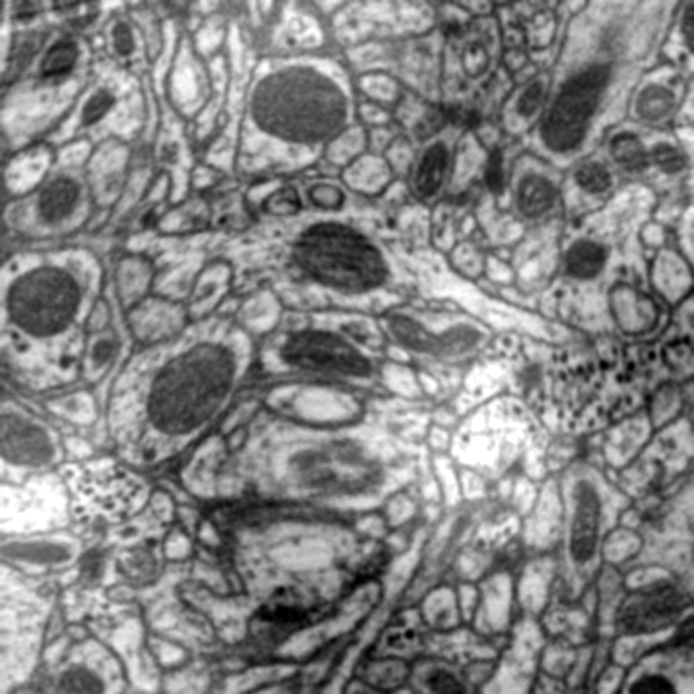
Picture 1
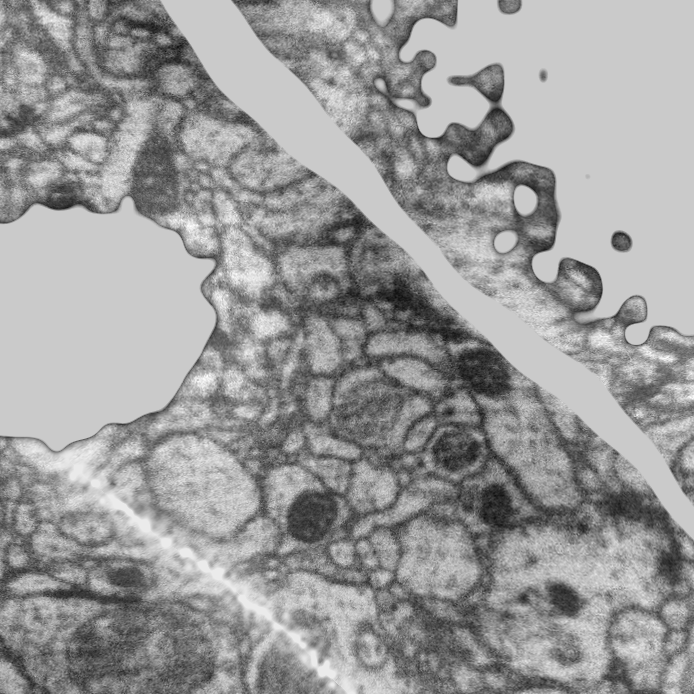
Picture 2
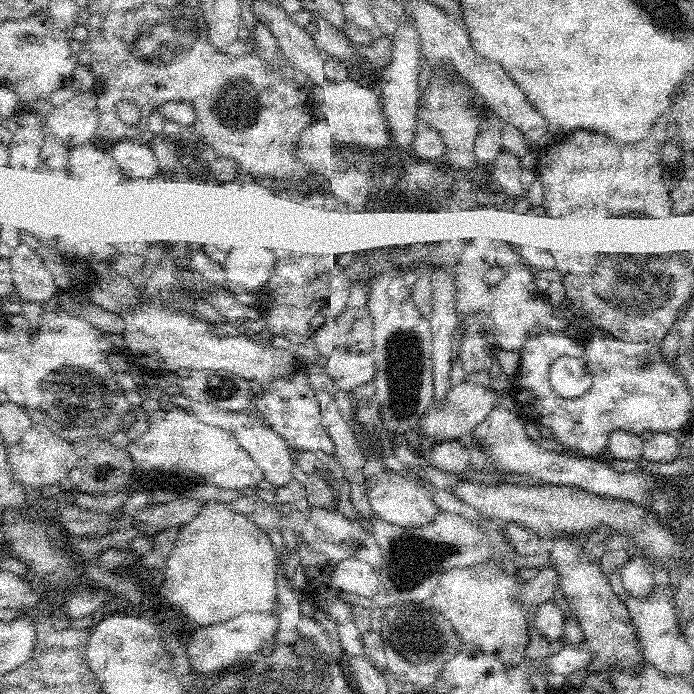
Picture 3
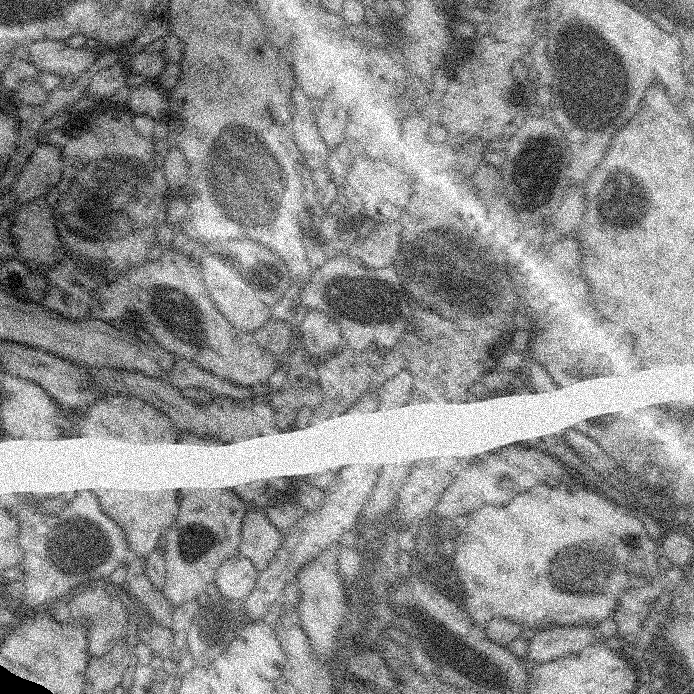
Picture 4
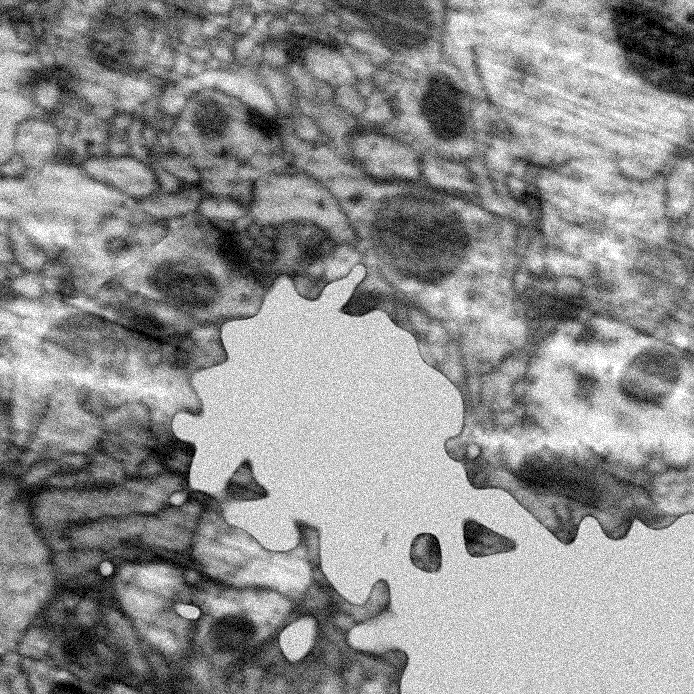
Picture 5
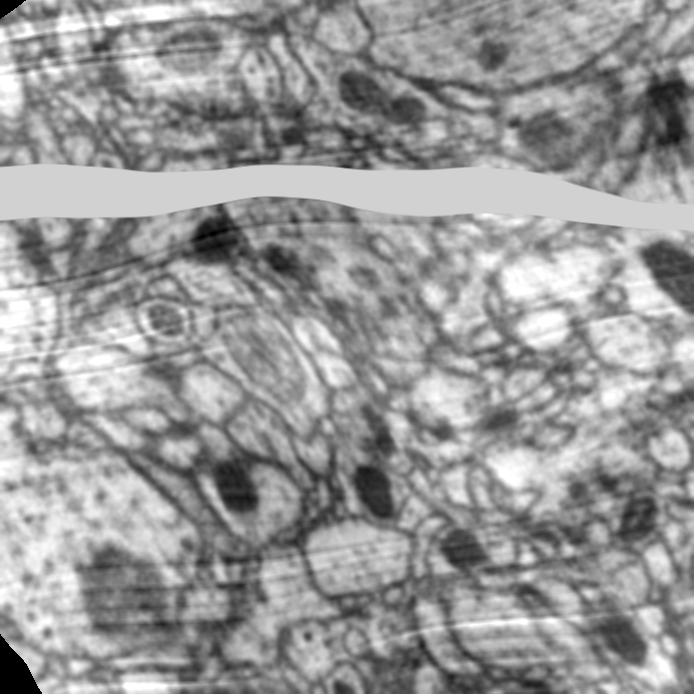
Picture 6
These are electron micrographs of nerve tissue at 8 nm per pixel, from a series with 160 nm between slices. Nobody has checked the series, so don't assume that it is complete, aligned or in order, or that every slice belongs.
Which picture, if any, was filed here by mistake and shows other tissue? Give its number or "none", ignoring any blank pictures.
1

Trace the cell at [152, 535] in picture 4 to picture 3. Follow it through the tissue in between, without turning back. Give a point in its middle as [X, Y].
[221, 568]

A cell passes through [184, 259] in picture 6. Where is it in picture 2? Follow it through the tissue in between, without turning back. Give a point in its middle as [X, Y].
[414, 373]

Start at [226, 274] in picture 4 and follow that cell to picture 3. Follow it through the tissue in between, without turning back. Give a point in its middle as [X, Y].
[266, 445]

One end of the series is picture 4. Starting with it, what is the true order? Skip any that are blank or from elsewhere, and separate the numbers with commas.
4, 5, 3, 2, 6

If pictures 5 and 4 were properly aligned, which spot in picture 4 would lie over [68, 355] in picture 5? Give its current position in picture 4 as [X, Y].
[100, 185]

